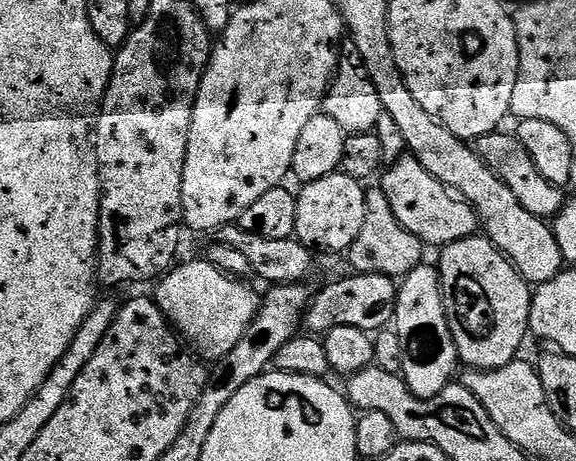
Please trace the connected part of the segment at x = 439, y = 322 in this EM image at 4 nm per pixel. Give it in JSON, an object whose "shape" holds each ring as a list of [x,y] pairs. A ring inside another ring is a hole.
{"shape":[[[436,262],[418,263],[411,273],[400,280],[395,312],[396,330],[409,335],[409,363],[403,370],[403,378],[409,388],[423,399],[440,393],[454,378],[459,368],[457,337],[447,306],[447,291],[443,286],[441,268]]]}

